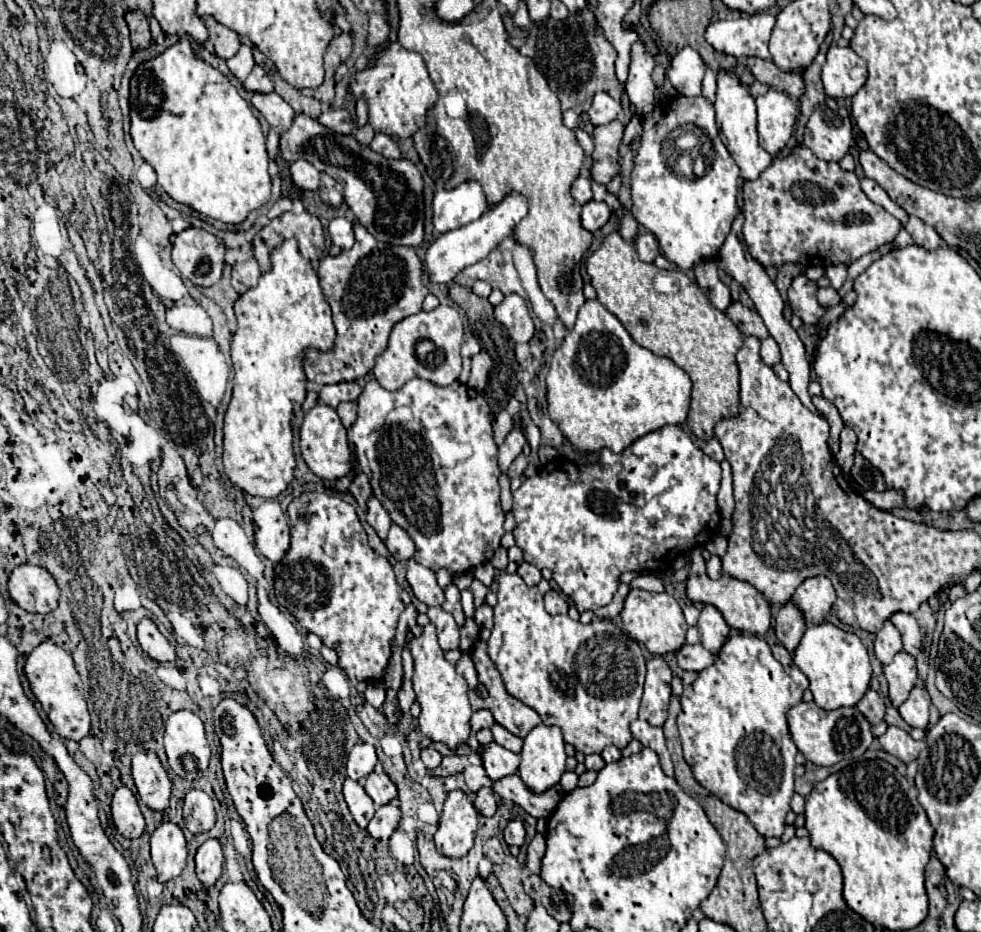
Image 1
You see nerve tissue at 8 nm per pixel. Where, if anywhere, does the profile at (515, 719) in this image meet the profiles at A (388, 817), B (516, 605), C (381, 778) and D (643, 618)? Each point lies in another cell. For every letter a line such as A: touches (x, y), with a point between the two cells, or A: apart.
A: apart
B: touches (505, 686)
C: apart
D: apart

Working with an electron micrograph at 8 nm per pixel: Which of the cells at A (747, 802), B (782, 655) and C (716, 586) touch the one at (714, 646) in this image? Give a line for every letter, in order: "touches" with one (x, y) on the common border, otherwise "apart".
A: touches (724, 643)
B: apart
C: touches (721, 614)

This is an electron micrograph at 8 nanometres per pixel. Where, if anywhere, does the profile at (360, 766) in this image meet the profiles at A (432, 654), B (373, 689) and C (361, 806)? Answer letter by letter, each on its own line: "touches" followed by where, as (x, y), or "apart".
A: apart
B: apart
C: touches (354, 779)

